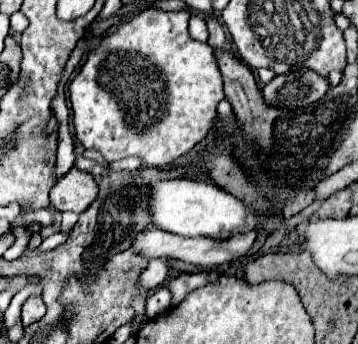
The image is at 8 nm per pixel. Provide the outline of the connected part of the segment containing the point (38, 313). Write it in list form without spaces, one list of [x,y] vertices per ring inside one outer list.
[[[39,295],[29,297],[29,299],[23,303],[23,307],[21,307],[23,327],[29,327],[31,323],[39,321],[43,315],[45,315],[45,305],[43,305],[43,301],[41,301],[41,297],[39,297]]]

